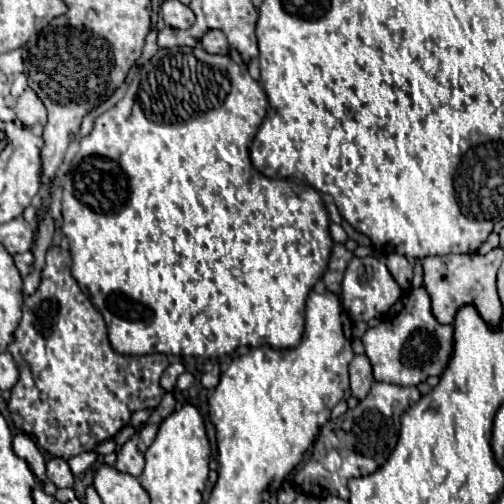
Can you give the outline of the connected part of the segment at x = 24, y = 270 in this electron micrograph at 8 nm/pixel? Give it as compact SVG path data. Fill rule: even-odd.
M32 252L16 254L16 256L14 256L14 264L16 264L16 268L20 270L20 276L26 278L26 276L34 270L34 268L32 268L32 264L34 264L34 256L32 256Z

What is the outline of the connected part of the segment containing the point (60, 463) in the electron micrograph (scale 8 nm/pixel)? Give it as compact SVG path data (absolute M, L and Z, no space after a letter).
M52 458L46 464L46 476L56 484L56 488L72 488L74 484L74 474L66 460L62 458Z

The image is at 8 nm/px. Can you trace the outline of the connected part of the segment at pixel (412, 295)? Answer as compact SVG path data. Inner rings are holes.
M414 288L406 292L376 326L366 330L362 344L372 364L376 382L416 386L428 376L440 376L444 372L452 354L454 330L434 318L428 292L424 288Z

